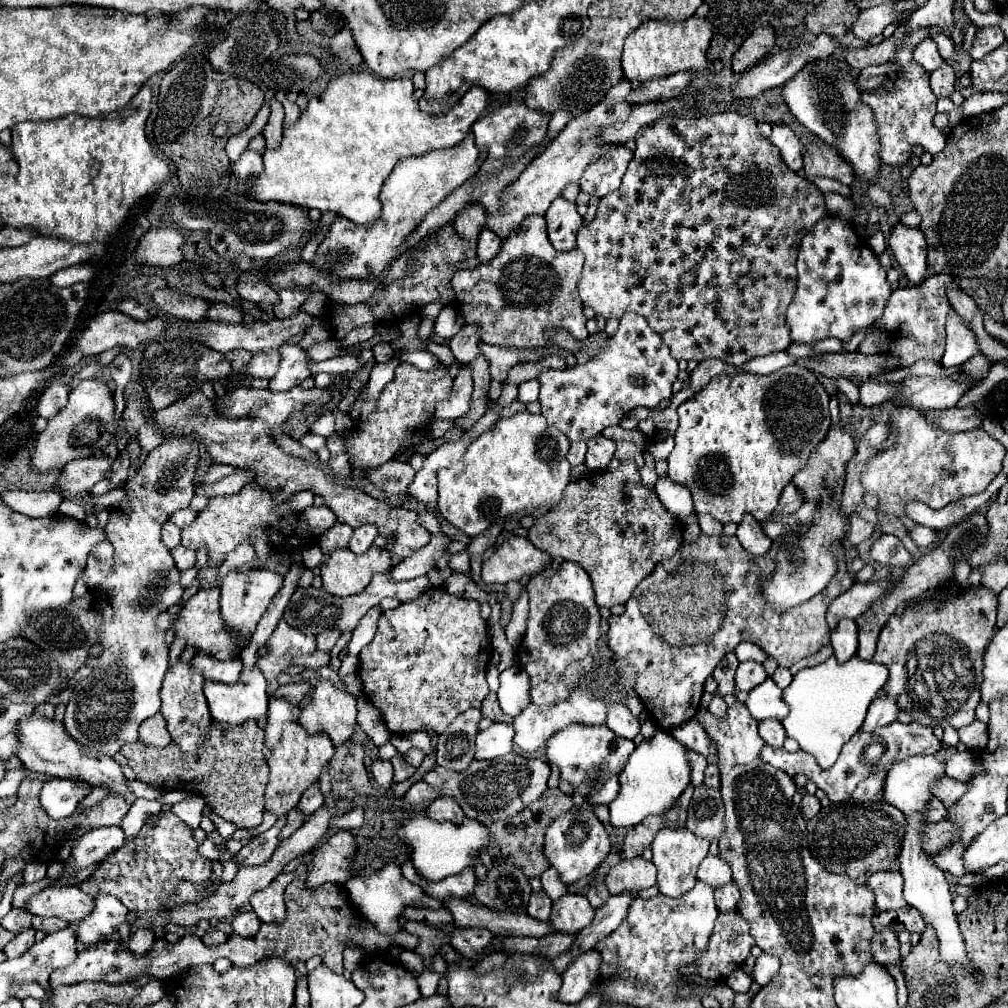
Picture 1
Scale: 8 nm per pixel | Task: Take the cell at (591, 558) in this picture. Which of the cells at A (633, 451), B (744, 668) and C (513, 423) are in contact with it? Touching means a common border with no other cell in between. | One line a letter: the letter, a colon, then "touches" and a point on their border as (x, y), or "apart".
A: touches (634, 461)
B: apart
C: touches (562, 495)

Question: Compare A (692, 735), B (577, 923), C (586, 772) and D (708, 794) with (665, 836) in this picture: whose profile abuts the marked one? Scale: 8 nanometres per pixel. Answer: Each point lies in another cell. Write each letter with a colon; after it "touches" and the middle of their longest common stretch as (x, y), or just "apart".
A: apart
B: apart
C: apart
D: touches (697, 834)

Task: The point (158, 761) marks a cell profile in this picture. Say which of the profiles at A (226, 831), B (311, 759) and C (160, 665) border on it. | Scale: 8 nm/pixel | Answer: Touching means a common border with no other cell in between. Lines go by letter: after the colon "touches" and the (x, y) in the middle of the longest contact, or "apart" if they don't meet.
A: touches (225, 819)
B: touches (266, 783)
C: touches (127, 742)

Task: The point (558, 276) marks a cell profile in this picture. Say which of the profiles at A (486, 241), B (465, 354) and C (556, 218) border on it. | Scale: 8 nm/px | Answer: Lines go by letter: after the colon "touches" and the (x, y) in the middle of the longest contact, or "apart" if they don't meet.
A: touches (495, 255)
B: touches (478, 329)
C: touches (549, 239)

